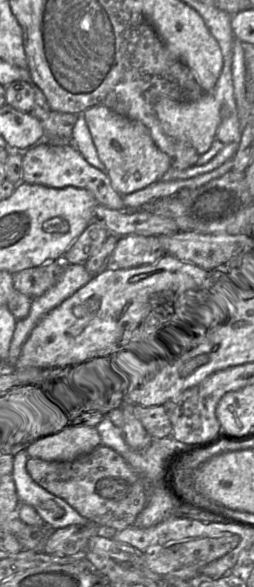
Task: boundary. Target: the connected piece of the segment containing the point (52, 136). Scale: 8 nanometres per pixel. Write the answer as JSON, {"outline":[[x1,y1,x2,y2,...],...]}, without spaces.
{"outline":[[34,84,33,88,35,103,30,113,41,122,45,131,45,139,72,143,73,128,78,119,78,114,52,110,43,92]]}

